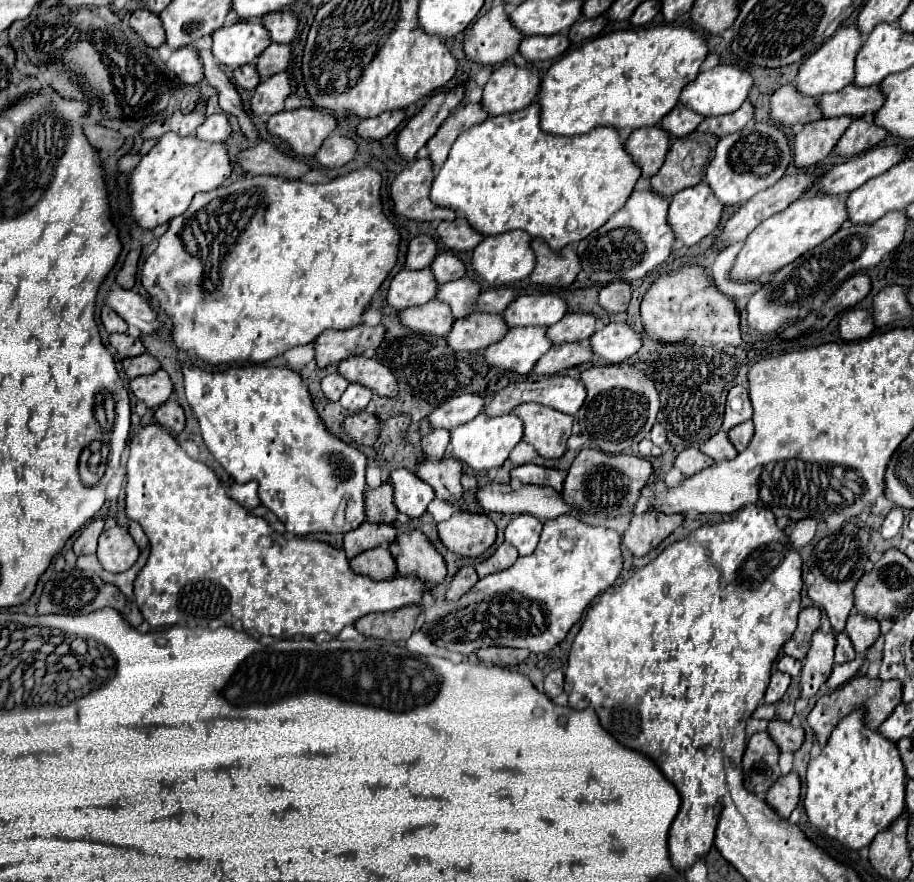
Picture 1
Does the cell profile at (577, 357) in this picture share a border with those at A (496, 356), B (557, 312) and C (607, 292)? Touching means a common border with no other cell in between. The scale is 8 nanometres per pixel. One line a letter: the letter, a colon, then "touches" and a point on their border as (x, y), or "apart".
A: touches (540, 357)
B: apart
C: apart

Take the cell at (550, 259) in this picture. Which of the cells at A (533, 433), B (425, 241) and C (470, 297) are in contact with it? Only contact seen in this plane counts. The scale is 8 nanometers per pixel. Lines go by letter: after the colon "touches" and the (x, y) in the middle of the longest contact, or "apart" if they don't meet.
A: apart
B: apart
C: apart

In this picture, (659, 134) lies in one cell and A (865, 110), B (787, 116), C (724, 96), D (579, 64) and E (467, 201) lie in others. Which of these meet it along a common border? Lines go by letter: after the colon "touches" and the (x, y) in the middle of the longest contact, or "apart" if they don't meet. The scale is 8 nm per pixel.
A: apart
B: apart
C: apart
D: touches (647, 127)
E: touches (633, 158)

